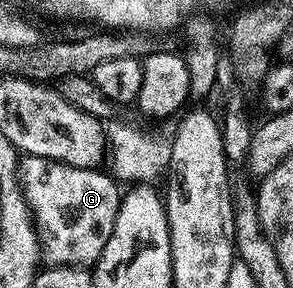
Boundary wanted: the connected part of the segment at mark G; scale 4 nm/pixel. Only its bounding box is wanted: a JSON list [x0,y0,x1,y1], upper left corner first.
[19,156,123,267]

